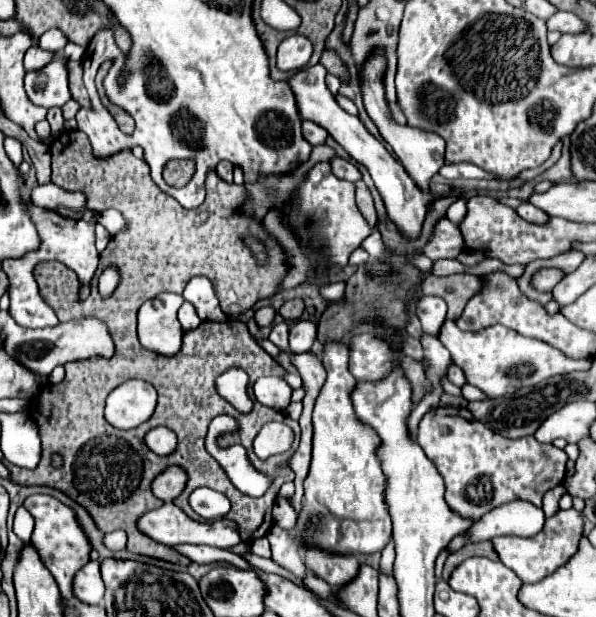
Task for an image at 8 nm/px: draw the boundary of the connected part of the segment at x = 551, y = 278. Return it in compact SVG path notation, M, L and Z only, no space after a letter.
M546 267L546 269L538 269L532 275L532 285L536 291L551 292L562 279L564 279L564 271L562 269Z

